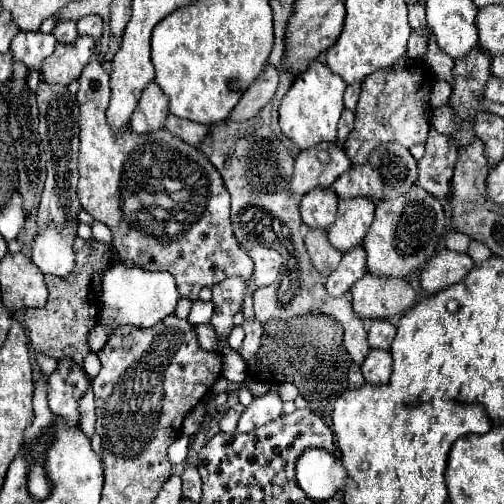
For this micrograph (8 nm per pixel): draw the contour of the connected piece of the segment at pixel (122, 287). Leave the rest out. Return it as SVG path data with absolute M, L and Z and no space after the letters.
M113 264L103 274L103 292L101 292L101 318L115 320L119 324L131 324L137 328L149 328L161 322L165 316L173 314L179 300L175 280L167 272L147 272L143 268L127 268L123 264Z

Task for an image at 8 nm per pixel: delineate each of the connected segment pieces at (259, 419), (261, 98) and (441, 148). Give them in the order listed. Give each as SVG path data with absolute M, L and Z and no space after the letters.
M271 384L269 392L253 398L253 402L241 414L237 432L251 432L271 420L277 420L283 414L283 400L279 394L279 384Z
M267 66L263 70L263 74L241 96L239 104L231 112L229 120L233 120L233 122L253 120L261 112L261 108L273 98L275 90L277 90L277 82L279 82L277 68L275 66Z
M431 128L425 146L425 156L417 162L419 172L415 184L431 192L431 196L443 198L449 194L449 182L457 162L457 144L453 138Z

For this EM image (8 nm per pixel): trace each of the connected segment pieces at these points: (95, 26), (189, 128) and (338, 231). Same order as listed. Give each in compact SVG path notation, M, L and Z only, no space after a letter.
M87 15L77 22L77 30L79 34L89 34L95 38L95 54L99 50L99 36L101 36L101 30L103 30L103 20L98 15Z
M173 114L167 118L167 130L171 130L173 136L179 136L179 140L183 140L191 146L199 146L205 140L205 136L209 134L209 126L203 126L199 122L191 122L191 120L183 120Z
M367 196L339 200L337 218L327 230L331 244L341 252L361 244L363 236L367 234L373 222L373 212L375 212L375 204Z

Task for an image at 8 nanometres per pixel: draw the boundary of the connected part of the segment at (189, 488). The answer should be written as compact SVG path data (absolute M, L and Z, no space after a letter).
M187 464L183 474L181 474L181 480L183 480L183 496L199 502L199 498L201 498L201 478L199 478L197 466Z

